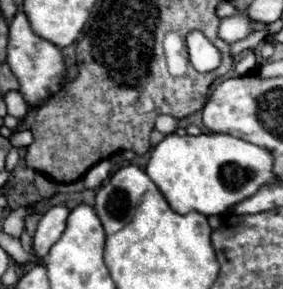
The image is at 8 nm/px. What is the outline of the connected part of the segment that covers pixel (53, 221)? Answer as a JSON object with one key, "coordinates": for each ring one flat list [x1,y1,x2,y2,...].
{"coordinates":[[59,205,59,207,53,207,49,209,39,225,37,225,37,231,33,235,33,251,39,255,39,257,45,257,51,249,51,245,61,237,61,233,65,231,65,219,69,215,69,209]]}

